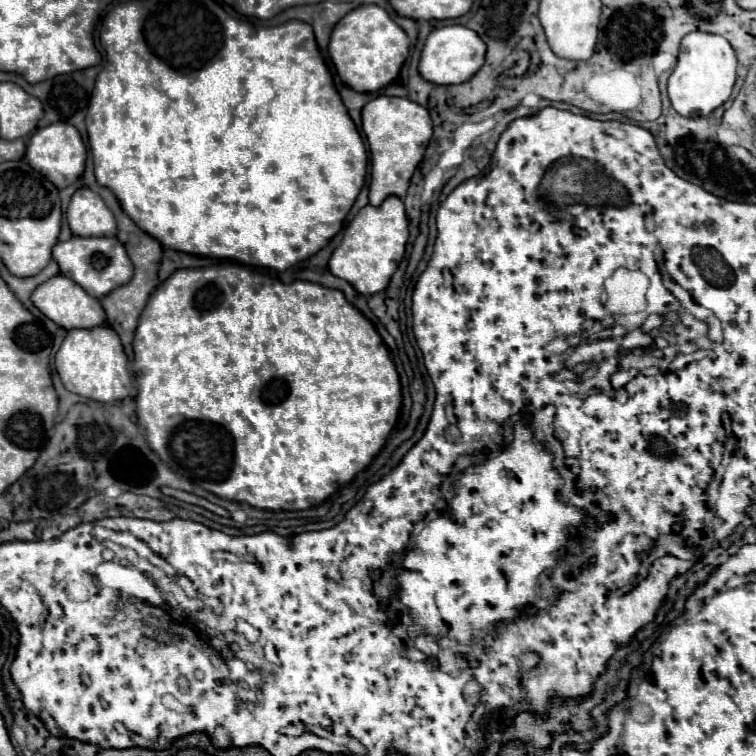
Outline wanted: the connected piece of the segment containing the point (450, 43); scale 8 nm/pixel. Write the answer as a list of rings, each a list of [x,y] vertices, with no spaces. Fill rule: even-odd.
[[[446,25],[446,27],[434,29],[428,35],[418,69],[426,81],[436,85],[464,83],[484,65],[484,55],[486,55],[486,45],[472,29],[464,25]]]

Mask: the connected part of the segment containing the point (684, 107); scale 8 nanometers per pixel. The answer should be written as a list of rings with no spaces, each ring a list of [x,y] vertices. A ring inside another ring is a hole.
[[[694,31],[688,33],[680,43],[678,65],[668,79],[668,97],[672,101],[672,107],[684,117],[710,115],[716,107],[728,101],[734,81],[736,81],[736,55],[730,43],[720,35]]]

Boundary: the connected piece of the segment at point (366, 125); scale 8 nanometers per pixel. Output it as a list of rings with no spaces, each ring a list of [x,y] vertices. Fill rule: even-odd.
[[[380,95],[368,101],[362,109],[362,129],[370,145],[372,175],[370,175],[370,203],[380,205],[386,197],[404,197],[412,173],[422,161],[432,137],[432,119],[428,111],[404,97]]]

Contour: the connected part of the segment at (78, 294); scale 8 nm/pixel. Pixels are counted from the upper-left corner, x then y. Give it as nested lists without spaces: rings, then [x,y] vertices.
[[[56,275],[46,283],[42,283],[40,287],[36,287],[36,291],[32,293],[32,301],[48,319],[52,319],[64,329],[90,329],[106,321],[106,313],[104,307],[100,305],[100,299],[88,295],[80,285],[76,285],[72,279],[64,275]]]

